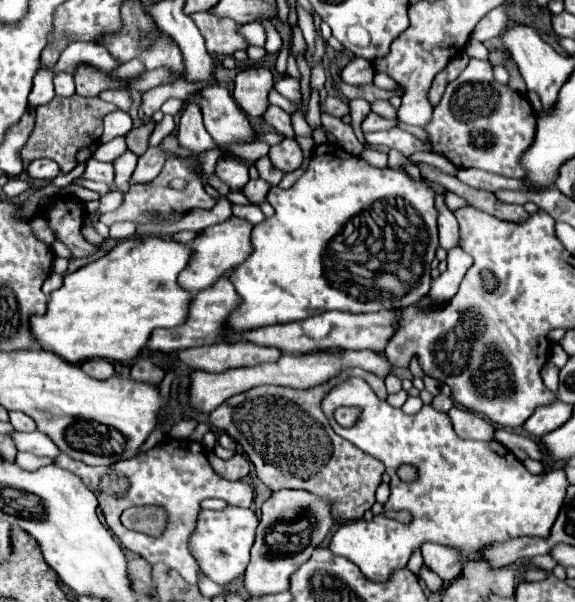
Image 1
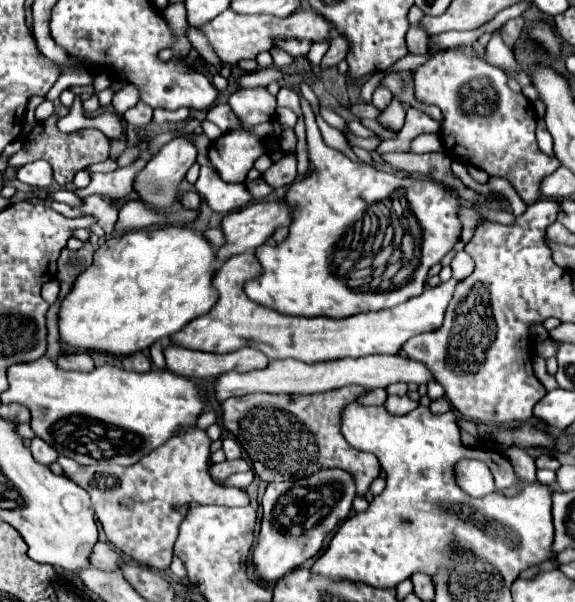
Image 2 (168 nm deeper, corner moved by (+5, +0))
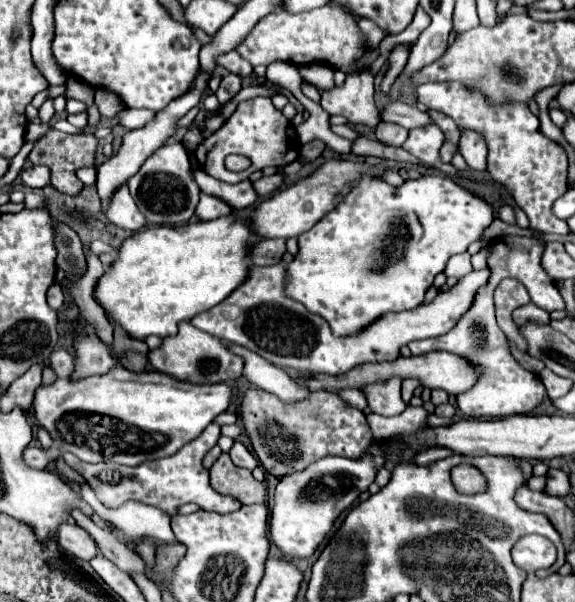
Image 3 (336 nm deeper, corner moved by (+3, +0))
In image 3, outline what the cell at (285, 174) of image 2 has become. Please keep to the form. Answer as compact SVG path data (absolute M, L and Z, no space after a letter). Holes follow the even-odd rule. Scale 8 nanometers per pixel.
M275 172L273 176L263 176L261 180L253 182L253 188L257 190L257 194L259 194L261 198L265 198L265 196L277 192L277 190L283 186L283 178L285 178L283 172Z

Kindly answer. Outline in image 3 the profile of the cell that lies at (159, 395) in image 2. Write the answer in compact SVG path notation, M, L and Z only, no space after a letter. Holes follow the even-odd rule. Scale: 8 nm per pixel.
M113 366L107 374L87 376L83 380L57 378L53 384L41 384L35 392L33 410L39 424L51 434L53 444L61 452L71 452L83 462L115 462L137 466L145 460L165 458L175 454L181 446L195 440L213 416L227 410L231 388L227 384L189 384L157 370L131 372L123 366Z

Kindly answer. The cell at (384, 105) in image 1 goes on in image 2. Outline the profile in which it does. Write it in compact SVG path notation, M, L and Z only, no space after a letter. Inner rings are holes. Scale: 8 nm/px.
M377 86L377 90L373 92L373 104L379 108L379 110L385 110L387 104L391 102L391 90L385 88L385 86Z

